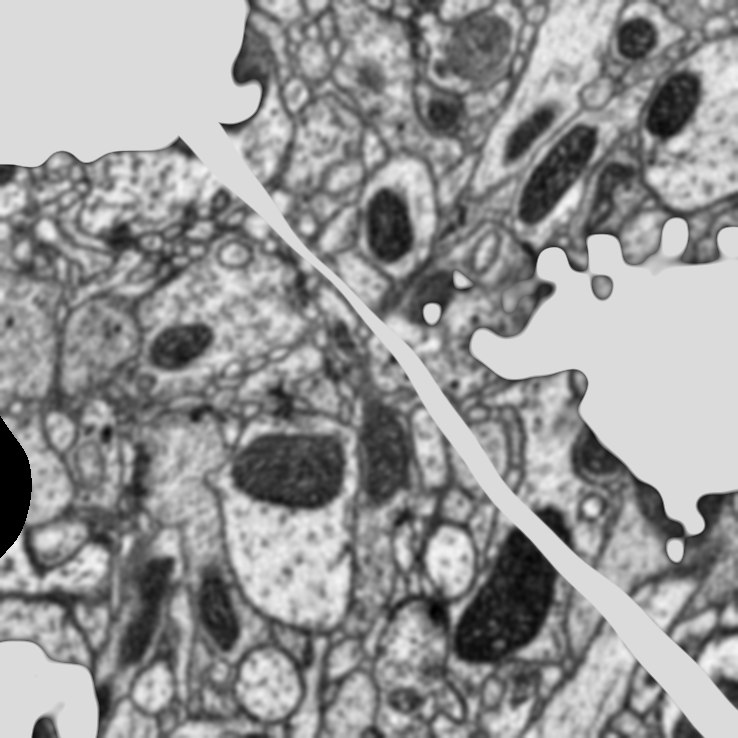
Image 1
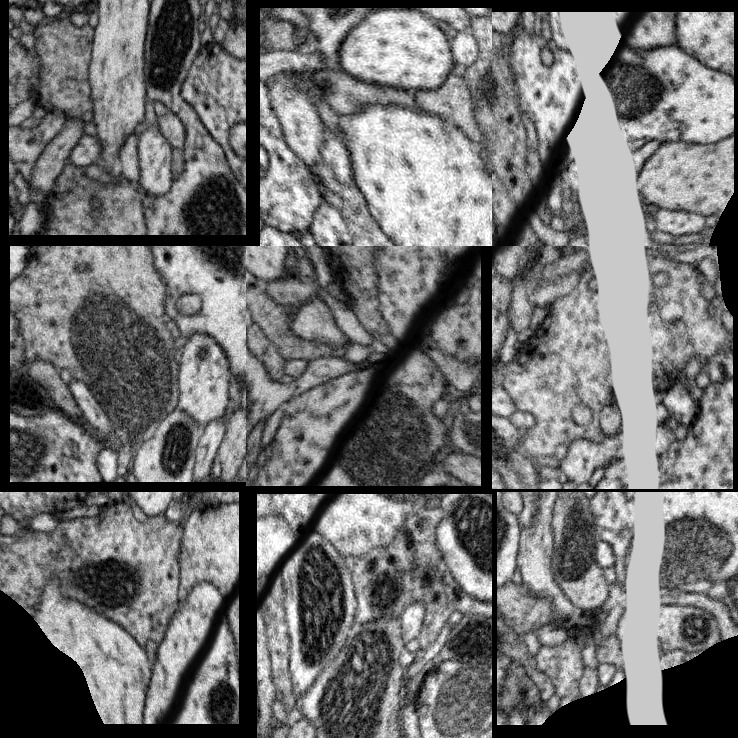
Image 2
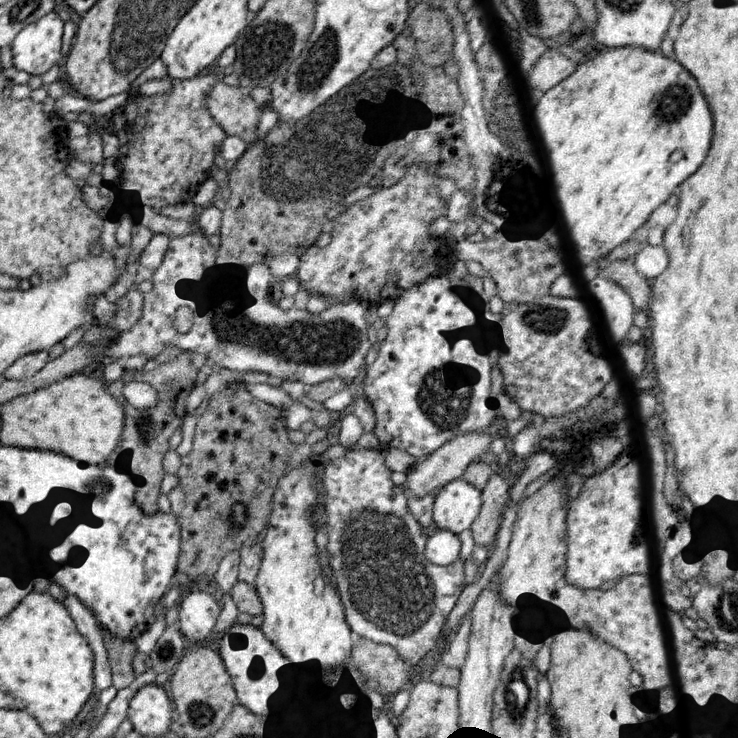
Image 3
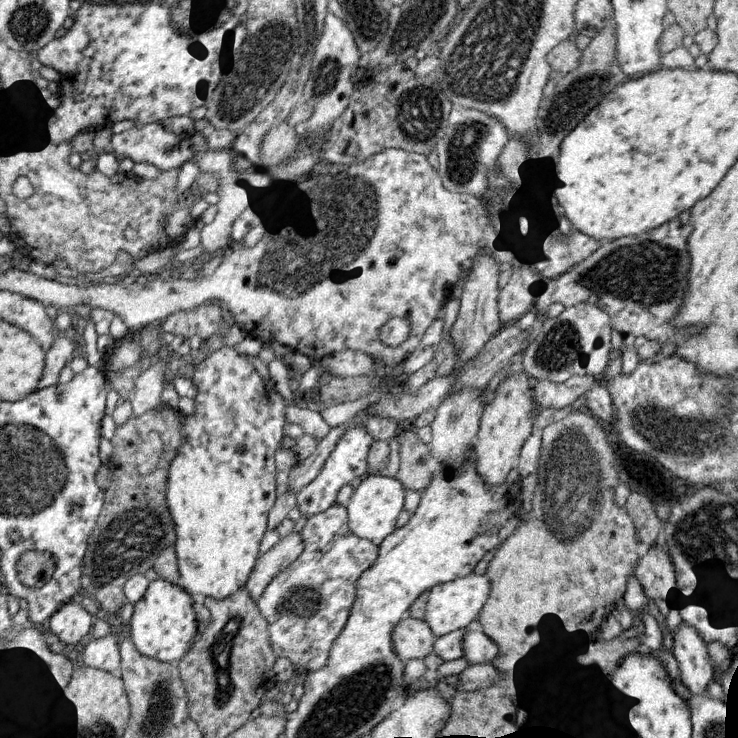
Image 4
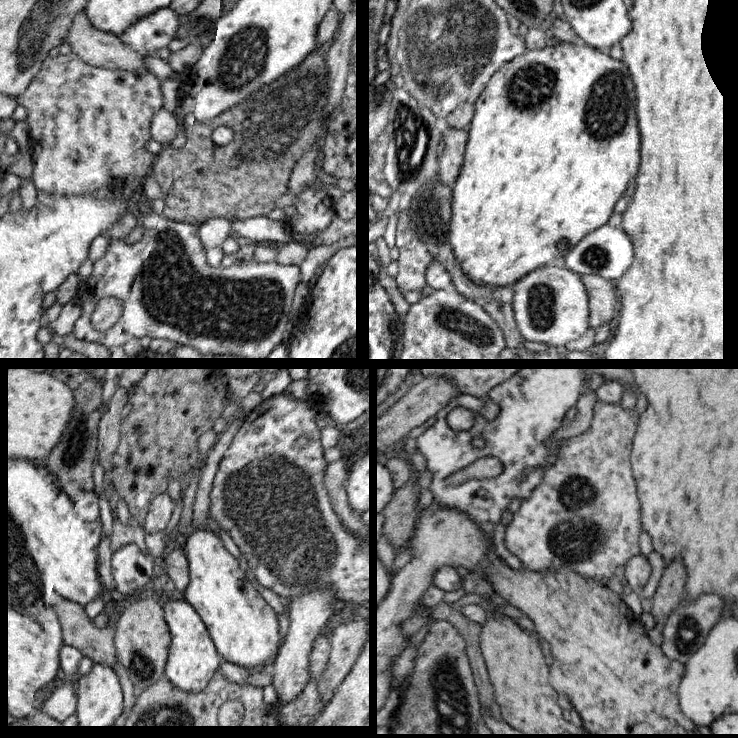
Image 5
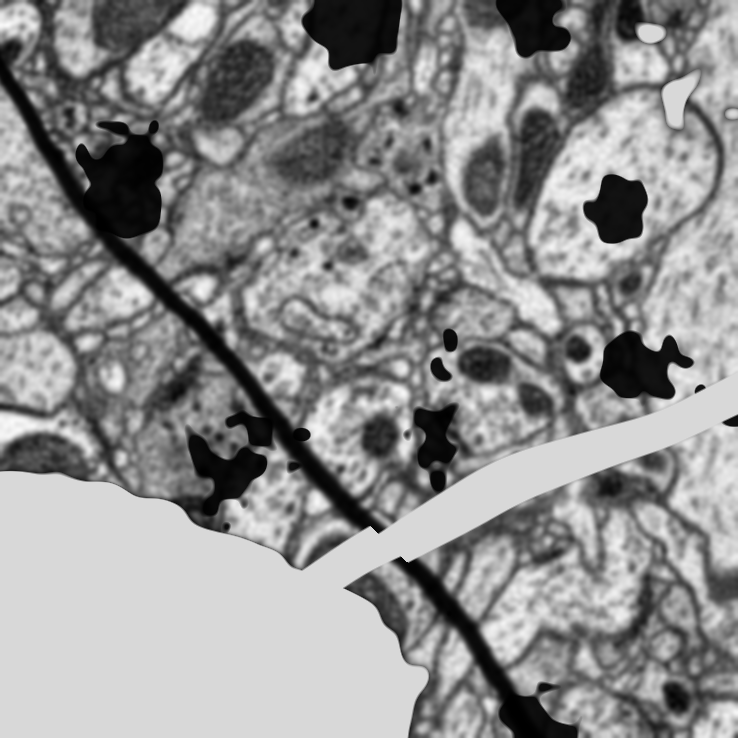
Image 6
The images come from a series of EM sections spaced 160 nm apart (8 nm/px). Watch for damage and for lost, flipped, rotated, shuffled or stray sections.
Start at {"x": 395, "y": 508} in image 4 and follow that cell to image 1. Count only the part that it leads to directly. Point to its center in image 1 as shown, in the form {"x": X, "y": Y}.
{"x": 449, "y": 560}

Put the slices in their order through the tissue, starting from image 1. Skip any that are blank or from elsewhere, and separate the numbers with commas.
1, 2, 4, 6, 3, 5

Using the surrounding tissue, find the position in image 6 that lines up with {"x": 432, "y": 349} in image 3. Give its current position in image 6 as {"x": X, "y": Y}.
{"x": 369, "y": 382}

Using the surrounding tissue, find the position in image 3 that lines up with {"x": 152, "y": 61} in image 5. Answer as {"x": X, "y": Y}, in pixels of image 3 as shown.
{"x": 231, "y": 81}

